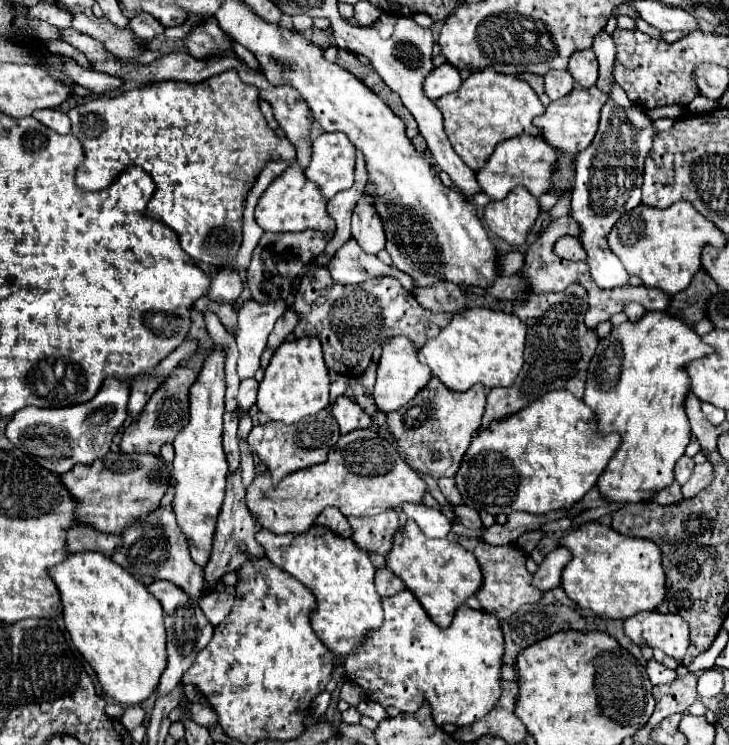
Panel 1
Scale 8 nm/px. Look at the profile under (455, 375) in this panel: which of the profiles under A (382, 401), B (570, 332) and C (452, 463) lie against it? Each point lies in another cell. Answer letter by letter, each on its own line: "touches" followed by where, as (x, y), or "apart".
A: touches (424, 363)
B: touches (522, 355)
C: touches (456, 389)

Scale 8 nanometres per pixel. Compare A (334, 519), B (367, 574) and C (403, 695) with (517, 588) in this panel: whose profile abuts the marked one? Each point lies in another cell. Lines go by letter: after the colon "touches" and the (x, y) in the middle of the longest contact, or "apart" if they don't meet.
A: apart
B: apart
C: touches (491, 614)

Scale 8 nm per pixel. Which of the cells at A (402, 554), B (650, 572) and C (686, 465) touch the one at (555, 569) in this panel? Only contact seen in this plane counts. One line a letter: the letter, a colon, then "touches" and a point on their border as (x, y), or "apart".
A: apart
B: touches (567, 562)
C: apart

